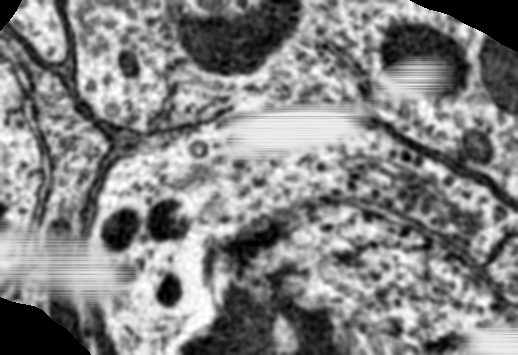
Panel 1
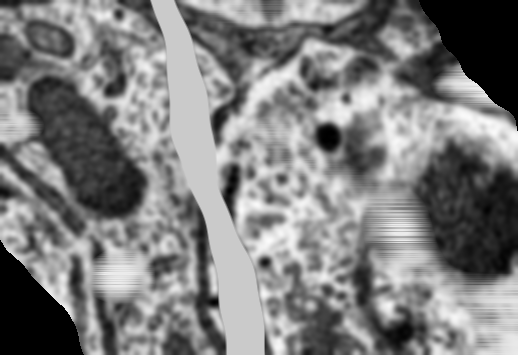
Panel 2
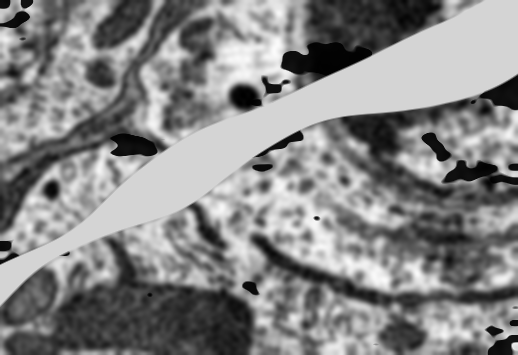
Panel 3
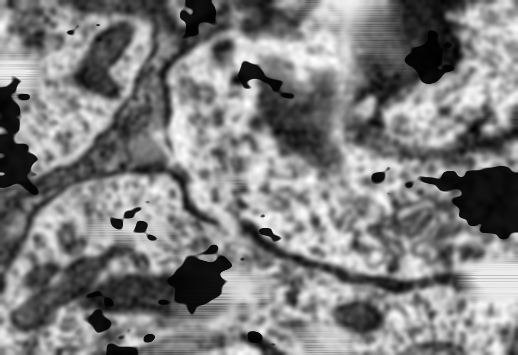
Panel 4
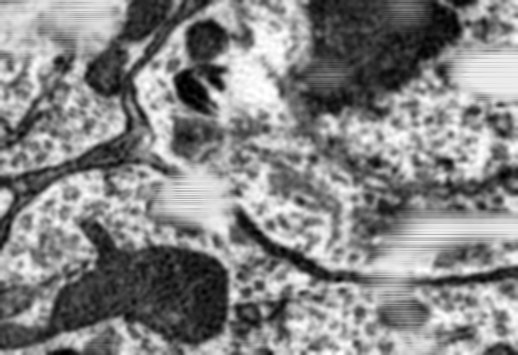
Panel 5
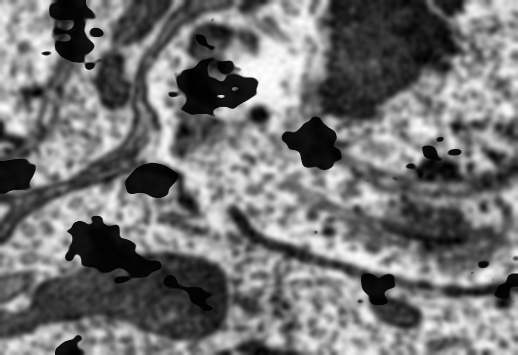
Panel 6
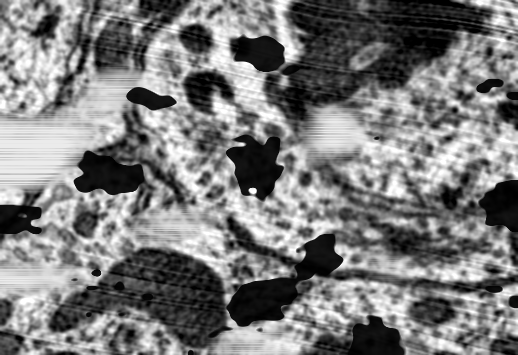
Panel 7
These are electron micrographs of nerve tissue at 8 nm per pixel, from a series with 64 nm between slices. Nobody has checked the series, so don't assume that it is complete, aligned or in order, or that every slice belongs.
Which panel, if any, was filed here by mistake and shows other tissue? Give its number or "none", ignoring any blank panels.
none

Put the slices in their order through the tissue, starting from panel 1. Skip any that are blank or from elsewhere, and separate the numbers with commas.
1, 7, 5, 6, 3, 2, 4

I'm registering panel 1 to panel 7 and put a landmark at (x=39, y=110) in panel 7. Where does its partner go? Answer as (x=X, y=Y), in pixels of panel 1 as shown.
(x=28, y=137)

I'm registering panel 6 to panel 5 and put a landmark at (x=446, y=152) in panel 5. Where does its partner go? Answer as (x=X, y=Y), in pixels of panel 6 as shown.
(x=443, y=151)

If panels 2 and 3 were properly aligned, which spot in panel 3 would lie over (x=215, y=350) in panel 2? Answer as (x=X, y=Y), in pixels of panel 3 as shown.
(x=401, y=304)

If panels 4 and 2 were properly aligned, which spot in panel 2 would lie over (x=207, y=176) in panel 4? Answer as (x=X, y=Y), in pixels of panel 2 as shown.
(x=257, y=119)

